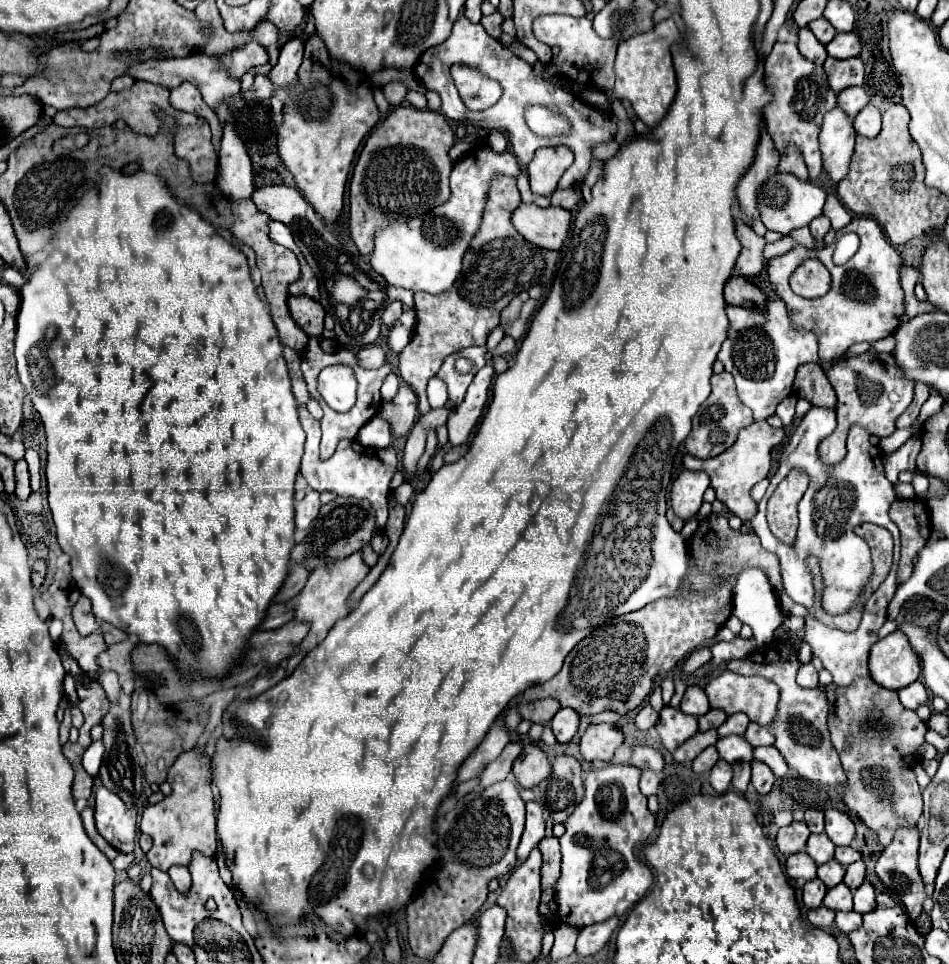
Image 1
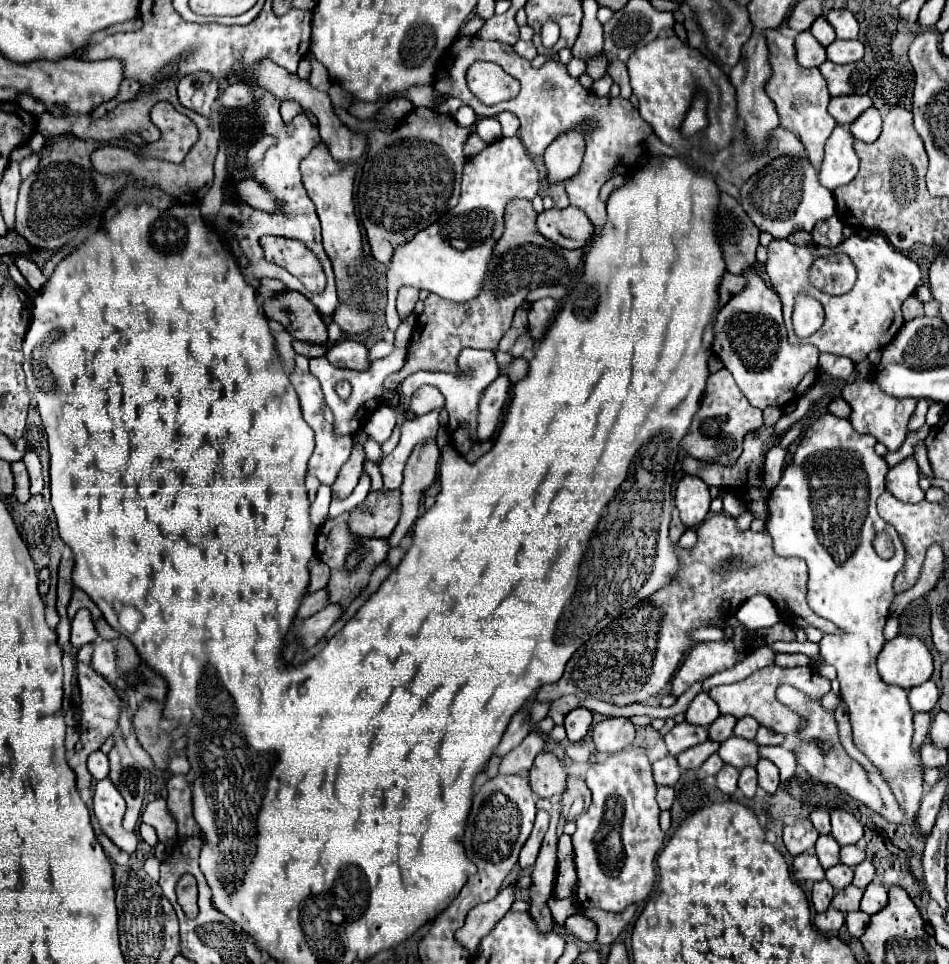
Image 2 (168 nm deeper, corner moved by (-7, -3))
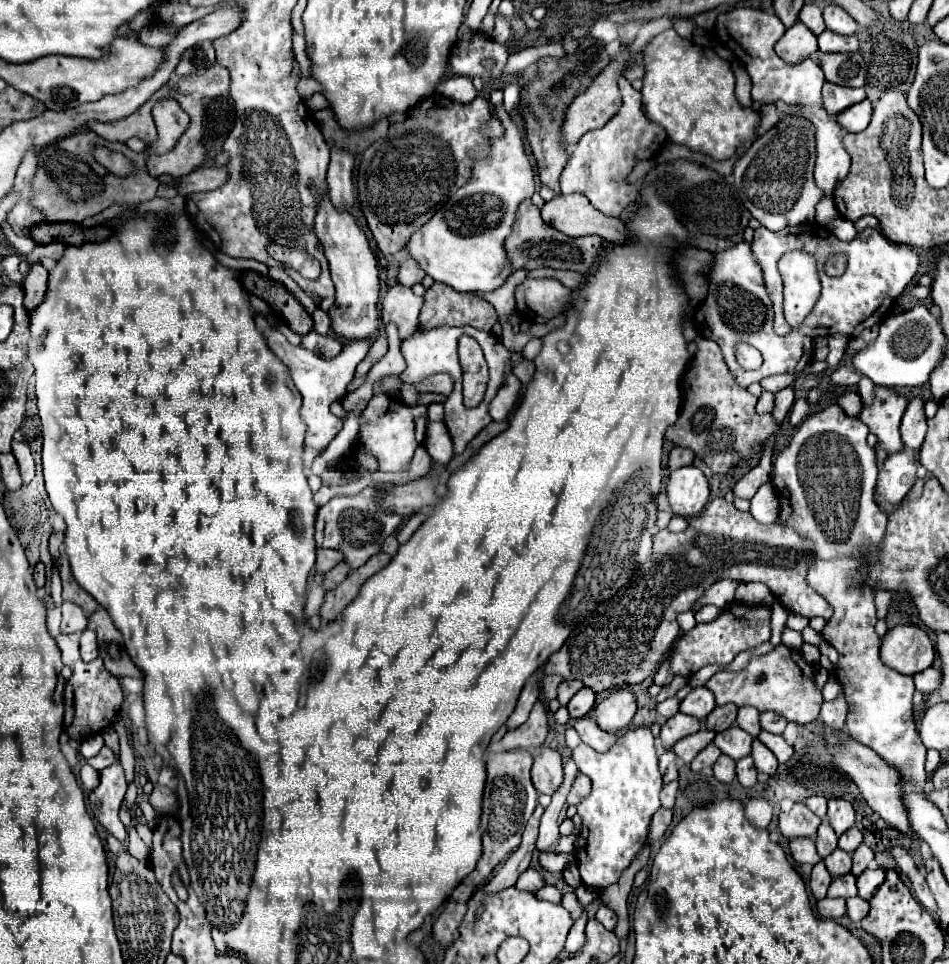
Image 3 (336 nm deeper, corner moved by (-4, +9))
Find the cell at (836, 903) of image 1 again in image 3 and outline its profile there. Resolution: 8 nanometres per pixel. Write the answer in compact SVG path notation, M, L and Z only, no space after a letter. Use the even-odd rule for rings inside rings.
M852 874L834 878L828 888L828 898L850 898L856 896L856 878Z

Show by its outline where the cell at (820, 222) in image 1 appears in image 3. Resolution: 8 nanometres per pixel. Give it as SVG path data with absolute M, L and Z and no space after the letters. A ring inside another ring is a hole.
M836 218L836 220L830 224L830 232L832 232L836 238L844 240L844 242L850 242L850 240L858 234L856 228L854 228L854 224L852 224L850 220L846 220L846 218Z

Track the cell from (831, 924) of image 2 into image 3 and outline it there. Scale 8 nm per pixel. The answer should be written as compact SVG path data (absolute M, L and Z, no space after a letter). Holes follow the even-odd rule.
M824 898L824 900L818 900L816 910L822 918L840 918L846 914L846 900L844 898Z

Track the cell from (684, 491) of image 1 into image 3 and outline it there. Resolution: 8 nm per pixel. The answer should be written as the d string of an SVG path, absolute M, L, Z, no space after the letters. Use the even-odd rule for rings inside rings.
M684 466L670 472L666 494L676 516L692 518L700 514L708 502L708 480L696 466Z

